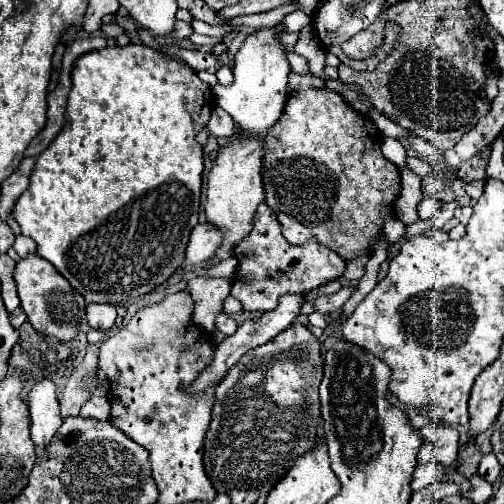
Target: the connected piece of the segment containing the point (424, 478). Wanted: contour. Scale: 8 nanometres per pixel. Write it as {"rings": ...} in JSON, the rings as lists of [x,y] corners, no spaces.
{"rings":[[[426,463],[426,465],[418,465],[416,471],[414,471],[414,477],[412,477],[412,491],[418,491],[418,489],[424,489],[426,485],[432,485],[432,483],[438,483],[438,481],[451,480],[456,481],[464,491],[468,491],[468,479],[464,475],[460,475],[458,471],[456,473],[450,473],[445,470],[445,465],[440,463]]]}

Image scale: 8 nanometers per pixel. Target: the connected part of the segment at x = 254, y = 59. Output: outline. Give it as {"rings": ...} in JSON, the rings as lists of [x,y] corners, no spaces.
{"rings":[[[282,25],[274,29],[260,29],[248,35],[234,59],[234,83],[228,87],[216,85],[212,89],[216,103],[232,115],[240,135],[246,139],[264,139],[272,125],[276,125],[276,119],[280,119],[280,113],[284,113],[284,103],[288,103],[286,83],[290,75],[290,65],[286,61],[286,49],[276,39],[280,31]]]}

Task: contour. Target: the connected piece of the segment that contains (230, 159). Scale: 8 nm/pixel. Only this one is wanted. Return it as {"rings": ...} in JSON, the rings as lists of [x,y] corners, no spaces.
{"rings":[[[236,133],[230,137],[230,145],[224,147],[214,161],[212,171],[208,173],[208,199],[206,199],[206,219],[216,229],[220,229],[224,241],[214,253],[214,259],[208,263],[208,267],[218,265],[222,259],[234,257],[234,247],[252,231],[252,217],[256,213],[256,207],[264,201],[264,189],[262,189],[262,177],[260,177],[260,165],[262,165],[262,141],[246,141],[238,137]]]}

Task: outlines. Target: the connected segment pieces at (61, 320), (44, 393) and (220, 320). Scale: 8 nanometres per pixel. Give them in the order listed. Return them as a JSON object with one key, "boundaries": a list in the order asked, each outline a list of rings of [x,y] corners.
{"boundaries":[[[[28,255],[26,259],[20,259],[14,269],[14,279],[18,285],[20,307],[32,327],[42,335],[54,337],[56,341],[72,341],[80,325],[78,315],[86,313],[86,303],[80,293],[76,293],[76,289],[72,289],[72,285],[68,285],[68,281],[64,281],[64,277],[60,277],[60,273],[56,273],[56,269],[52,269],[52,265],[40,255]]],[[[46,377],[40,379],[28,391],[24,401],[30,411],[32,441],[36,447],[46,447],[62,423],[54,383]]],[[[218,313],[216,315],[216,329],[218,331],[222,331],[224,335],[232,335],[234,331],[236,331],[236,321],[230,317],[230,315],[226,315],[226,313]]]]}

